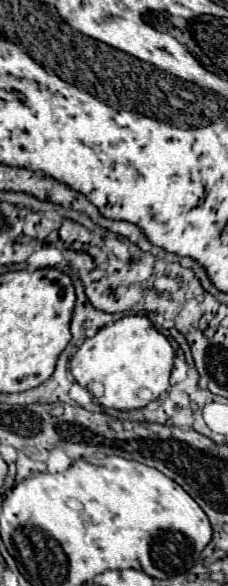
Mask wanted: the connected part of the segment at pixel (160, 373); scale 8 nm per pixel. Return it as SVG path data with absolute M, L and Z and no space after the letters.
M134 314L120 318L112 326L104 326L94 338L86 338L70 360L70 372L102 408L128 412L144 408L168 392L174 356L168 338L152 326L150 318L146 314Z

